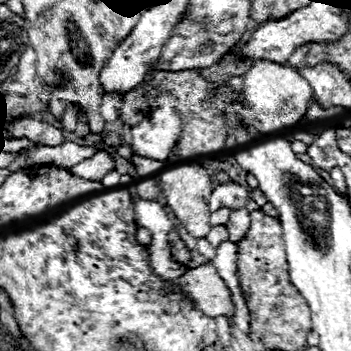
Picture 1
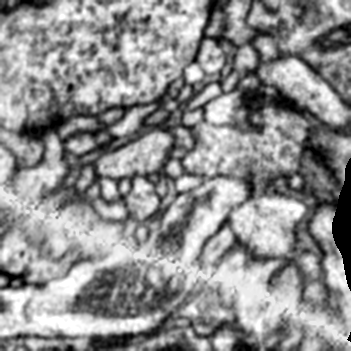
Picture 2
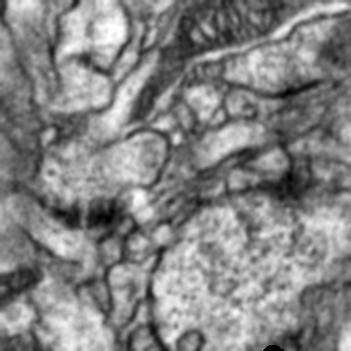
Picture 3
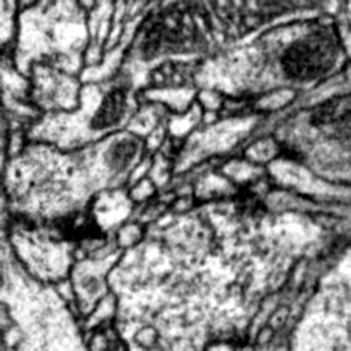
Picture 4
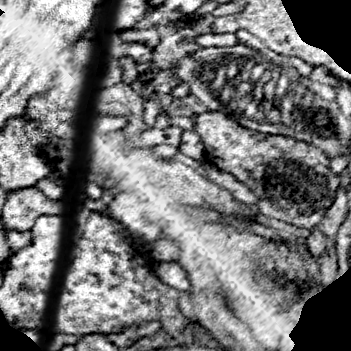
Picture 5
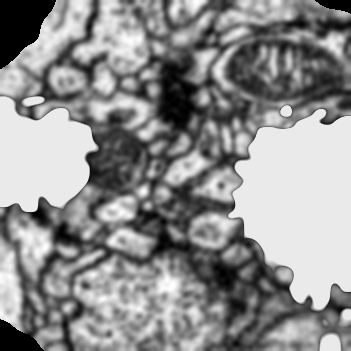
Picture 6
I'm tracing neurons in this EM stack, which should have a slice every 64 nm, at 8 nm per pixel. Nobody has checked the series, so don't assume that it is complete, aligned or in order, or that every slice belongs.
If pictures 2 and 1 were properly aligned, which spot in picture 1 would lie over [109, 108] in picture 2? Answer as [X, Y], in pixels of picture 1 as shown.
[140, 240]

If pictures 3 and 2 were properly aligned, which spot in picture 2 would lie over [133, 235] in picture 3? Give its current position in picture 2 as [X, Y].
[221, 74]

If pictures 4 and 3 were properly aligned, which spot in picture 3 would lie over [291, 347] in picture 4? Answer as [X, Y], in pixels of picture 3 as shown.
[336, 338]

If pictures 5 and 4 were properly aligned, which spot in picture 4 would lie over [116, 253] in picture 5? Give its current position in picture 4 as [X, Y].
[229, 230]

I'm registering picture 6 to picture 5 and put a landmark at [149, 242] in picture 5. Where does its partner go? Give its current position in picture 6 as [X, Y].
[225, 248]

